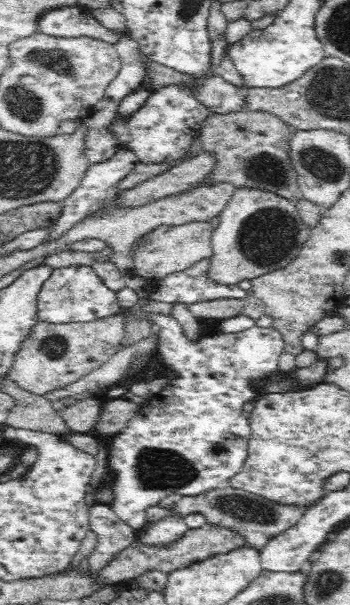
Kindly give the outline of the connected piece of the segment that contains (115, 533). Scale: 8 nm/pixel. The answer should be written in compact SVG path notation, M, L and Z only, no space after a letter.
M94 503L90 507L90 530L97 533L98 543L89 555L89 579L103 588L100 572L118 558L118 554L139 542L138 532L119 519L109 505Z

